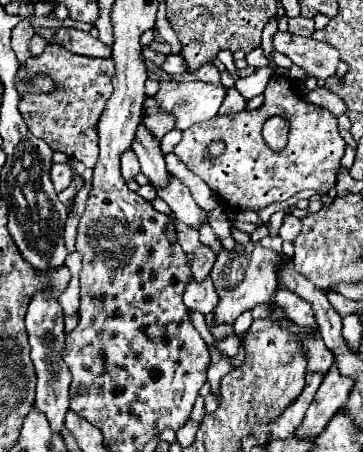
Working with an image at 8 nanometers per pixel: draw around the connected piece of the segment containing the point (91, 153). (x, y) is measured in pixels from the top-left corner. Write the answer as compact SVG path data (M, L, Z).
M48 44L40 56L30 56L26 64L20 64L18 68L18 78L26 84L36 76L50 76L54 80L54 90L22 96L18 108L26 118L28 130L44 140L52 150L60 150L68 158L80 160L86 168L94 168L98 160L96 124L108 96L112 94L114 60L78 56L60 44Z

